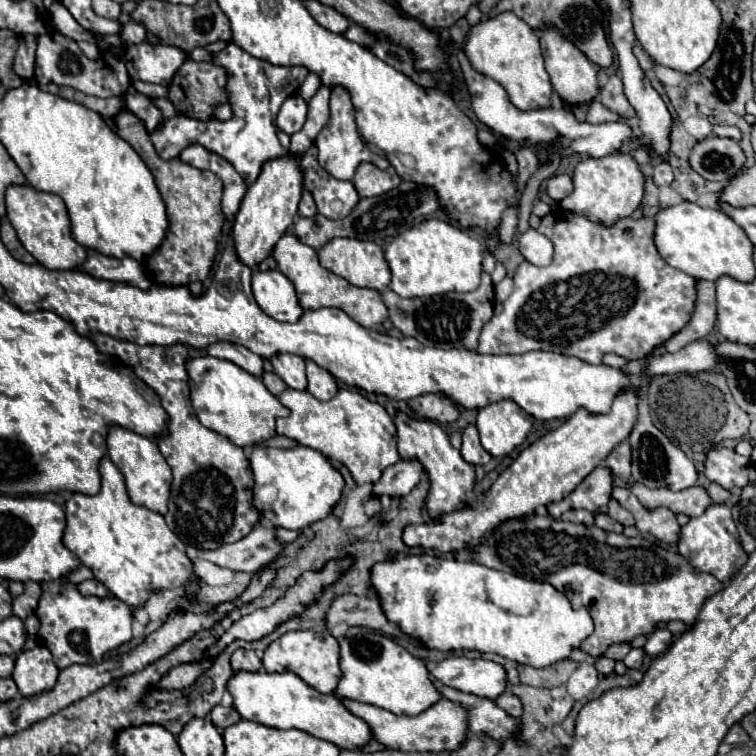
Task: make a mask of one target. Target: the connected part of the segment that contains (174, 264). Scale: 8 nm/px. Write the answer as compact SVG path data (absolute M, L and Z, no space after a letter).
M120 111L114 117L114 123L116 123L118 135L124 137L124 141L128 141L136 149L136 153L140 153L140 157L152 171L156 185L160 189L160 195L166 203L166 211L168 211L170 227L166 231L166 239L154 255L144 259L144 269L148 263L150 279L162 285L188 285L192 281L204 281L212 267L218 241L220 241L220 233L222 233L222 225L226 219L220 209L222 181L214 173L194 169L188 163L182 163L180 159L162 161L158 153L154 151L150 135L144 129L144 123L134 113Z

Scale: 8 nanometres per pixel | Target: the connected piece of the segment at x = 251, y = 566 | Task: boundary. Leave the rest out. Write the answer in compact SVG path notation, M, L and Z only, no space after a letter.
M258 525L252 533L232 545L222 545L214 551L200 551L200 555L216 565L230 567L232 571L258 573L282 555L284 543L276 537L276 527Z

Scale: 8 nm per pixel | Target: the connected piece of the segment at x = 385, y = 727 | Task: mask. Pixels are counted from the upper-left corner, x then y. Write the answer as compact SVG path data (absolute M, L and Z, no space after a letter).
M342 699L342 703L350 709L350 713L362 717L370 729L376 741L384 743L388 749L400 749L400 751L430 751L430 753L440 753L440 751L456 751L464 745L466 735L468 735L468 711L450 699L440 699L436 705L426 709L424 713L416 717L408 715L394 715L386 709L380 709L376 705L368 703L358 703L358 701L348 701Z

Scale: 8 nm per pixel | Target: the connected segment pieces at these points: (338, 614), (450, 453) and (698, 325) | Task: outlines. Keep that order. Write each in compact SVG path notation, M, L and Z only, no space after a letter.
M344 595L336 597L332 603L328 617L326 617L328 629L332 629L338 623L348 623L348 626L363 626L391 637L410 639L400 629L394 629L392 621L386 619L378 599L370 597L356 597L356 595Z
M398 411L394 417L394 425L398 429L398 451L404 459L418 459L430 475L430 493L426 501L426 509L430 517L438 517L442 513L450 513L460 509L466 501L466 493L474 487L474 467L466 463L458 449L452 447L448 435L440 429L438 423L428 419L412 417L404 411Z
M696 281L696 309L692 315L692 321L680 329L680 333L676 333L674 337L670 337L664 347L668 353L676 353L680 351L684 345L694 343L698 339L704 339L716 321L716 291L714 291L714 283L712 281Z

